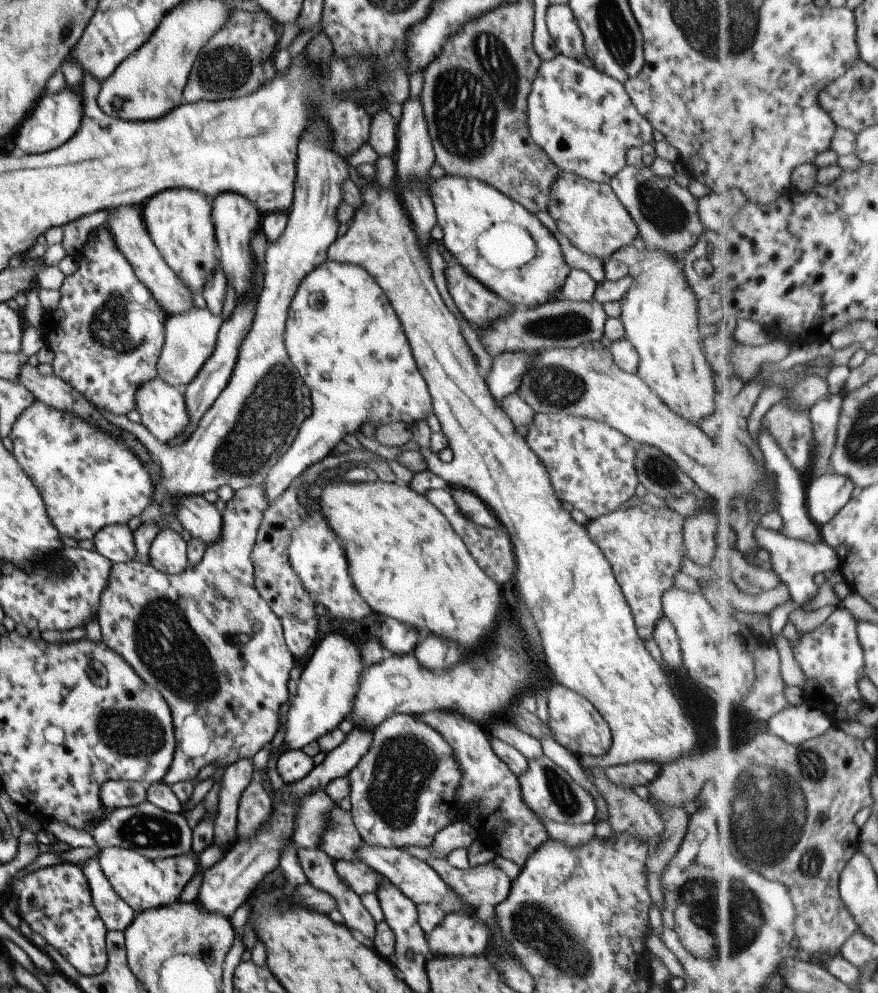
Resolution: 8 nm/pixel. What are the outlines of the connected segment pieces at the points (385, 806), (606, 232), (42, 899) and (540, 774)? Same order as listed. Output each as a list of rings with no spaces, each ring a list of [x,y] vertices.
[[[395,714],[375,726],[370,750],[347,775],[354,826],[358,828],[362,841],[370,846],[397,849],[429,847],[436,834],[451,823],[450,810],[457,810],[456,790],[460,786],[462,772],[452,754],[452,748],[432,726],[413,716]]]
[[[561,170],[558,178],[552,182],[547,211],[556,222],[558,231],[578,250],[602,260],[609,258],[619,248],[632,244],[639,234],[636,222],[609,184],[598,184],[574,173]]]
[[[59,863],[40,868],[14,880],[10,892],[18,896],[16,910],[23,922],[45,938],[47,944],[52,944],[80,974],[92,976],[104,972],[108,930],[93,903],[88,880],[78,865]]]
[[[546,755],[528,760],[526,772],[517,776],[522,800],[528,808],[544,818],[566,824],[586,824],[593,822],[596,804],[592,795],[562,768],[556,765]]]

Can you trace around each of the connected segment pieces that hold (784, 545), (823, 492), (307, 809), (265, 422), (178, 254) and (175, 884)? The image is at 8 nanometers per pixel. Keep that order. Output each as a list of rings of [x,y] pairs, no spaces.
[[[761,525],[756,528],[755,533],[761,548],[765,548],[772,554],[772,568],[776,569],[783,582],[788,584],[793,599],[800,607],[810,604],[820,594],[820,587],[814,580],[818,572],[840,569],[841,558],[838,551],[825,540],[818,542],[818,544],[812,544],[808,540],[796,540],[780,531],[764,528]]]
[[[832,470],[812,480],[807,491],[808,510],[822,528],[846,508],[857,490],[858,487],[852,478]]]
[[[316,790],[310,796],[300,800],[294,826],[294,844],[297,848],[319,848],[322,834],[326,828],[326,814],[332,810],[335,802],[325,790]]]
[[[308,116],[306,132],[298,142],[296,182],[287,226],[280,238],[266,247],[264,282],[256,304],[254,324],[242,340],[228,384],[202,416],[192,436],[178,446],[168,446],[152,436],[142,423],[128,420],[125,414],[114,415],[99,410],[110,424],[134,434],[160,462],[162,474],[160,484],[153,492],[154,504],[150,503],[140,513],[141,522],[156,524],[160,531],[170,528],[170,522],[176,518],[178,498],[216,491],[223,484],[228,484],[234,491],[247,486],[263,486],[268,472],[292,446],[302,422],[307,418],[302,403],[304,382],[284,344],[287,314],[302,280],[327,261],[327,250],[337,239],[340,228],[336,210],[344,198],[342,184],[350,176],[344,159],[332,150],[332,142],[328,142],[332,134],[326,132],[324,124],[326,122],[322,120],[322,128],[316,128],[316,122]]]
[[[178,188],[158,192],[146,199],[140,207],[146,230],[164,262],[180,276],[180,280],[192,293],[202,290],[208,276],[212,276],[220,266],[216,231],[212,222],[212,203],[208,196],[200,192]]]
[[[116,847],[99,851],[96,858],[116,894],[127,902],[134,912],[139,913],[160,906],[172,906],[180,899],[184,886],[200,872],[200,859],[193,851],[176,858],[150,860],[134,850]]]

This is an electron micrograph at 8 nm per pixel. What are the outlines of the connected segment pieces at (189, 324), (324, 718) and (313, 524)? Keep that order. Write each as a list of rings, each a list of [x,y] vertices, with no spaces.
[[[198,307],[174,316],[167,316],[165,338],[156,364],[158,377],[166,384],[184,389],[194,380],[200,369],[211,358],[215,350],[220,326],[220,316],[212,315],[208,309]]]
[[[328,634],[315,645],[310,658],[300,674],[298,690],[289,700],[290,708],[284,724],[283,746],[288,750],[300,750],[334,730],[344,718],[350,716],[358,682],[366,665],[362,663],[361,646],[354,646],[340,634]]]
[[[320,507],[312,510],[304,520],[300,521],[300,526],[294,528],[294,532],[290,534],[288,556],[294,572],[302,580],[306,592],[312,596],[314,602],[322,604],[328,610],[330,618],[360,622],[372,612],[350,578],[346,552],[344,552],[340,540],[336,538],[336,534],[332,532],[332,528],[328,526]]]

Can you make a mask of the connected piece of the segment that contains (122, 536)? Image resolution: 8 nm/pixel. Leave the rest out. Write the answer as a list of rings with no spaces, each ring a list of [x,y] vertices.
[[[110,524],[99,530],[93,540],[96,551],[113,563],[130,561],[136,556],[133,531],[126,524]]]

